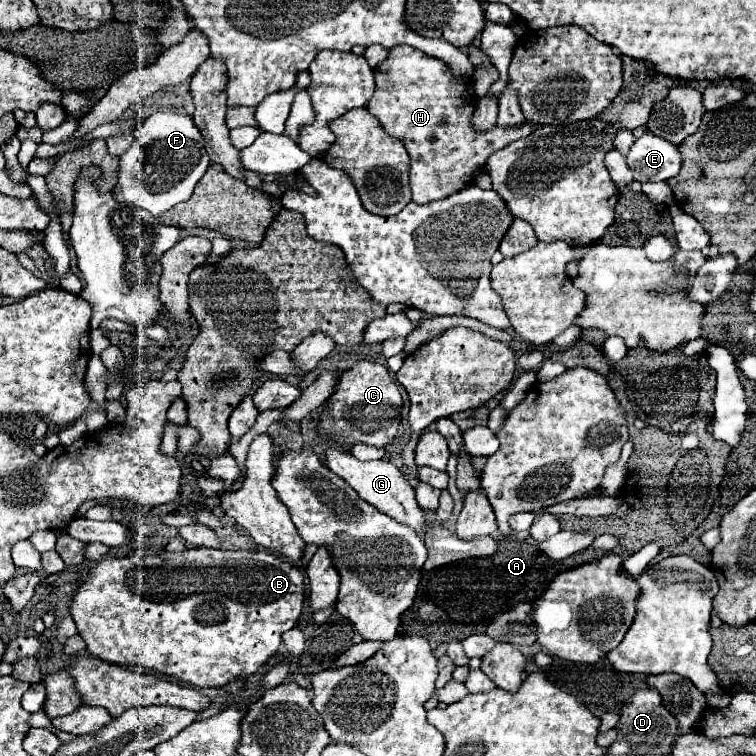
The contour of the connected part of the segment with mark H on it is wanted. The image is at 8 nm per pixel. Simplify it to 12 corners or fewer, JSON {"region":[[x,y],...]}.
{"region":[[388,49],[366,107],[412,159],[412,201],[468,187],[524,123],[476,133],[472,85]]}

